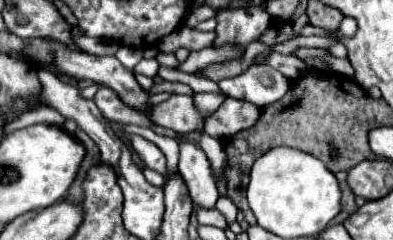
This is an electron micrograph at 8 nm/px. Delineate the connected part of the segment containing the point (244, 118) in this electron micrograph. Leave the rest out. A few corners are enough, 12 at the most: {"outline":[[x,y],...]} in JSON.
{"outline":[[226,98],[204,131],[217,140],[254,126],[260,108]]}

